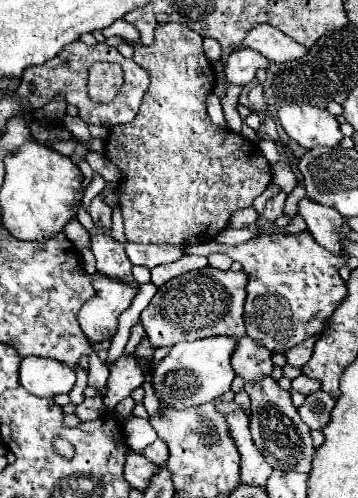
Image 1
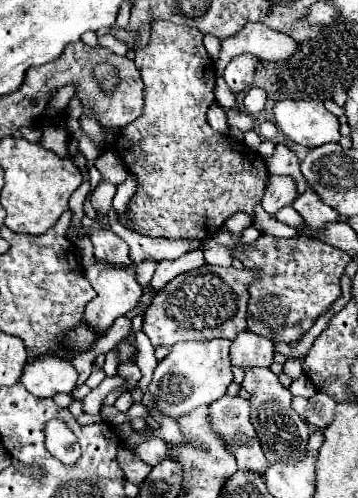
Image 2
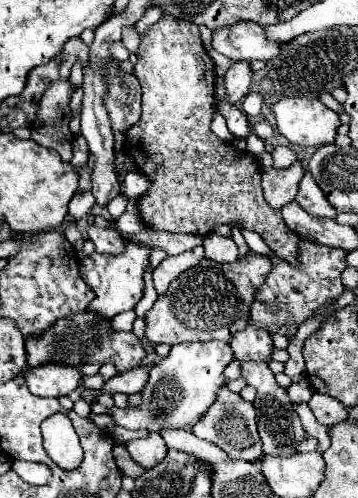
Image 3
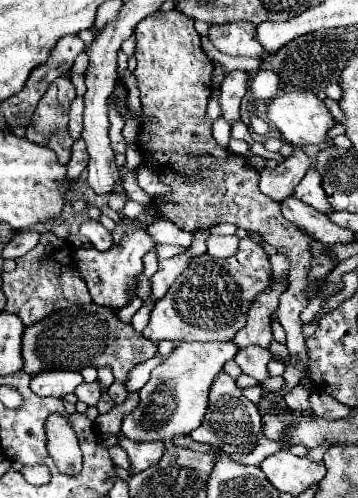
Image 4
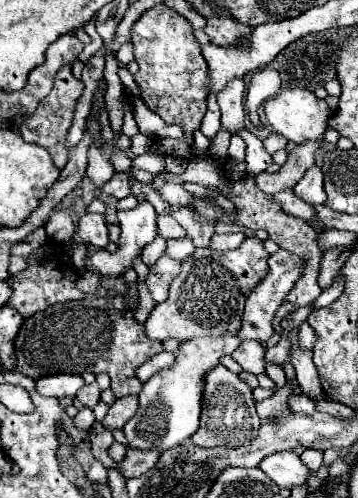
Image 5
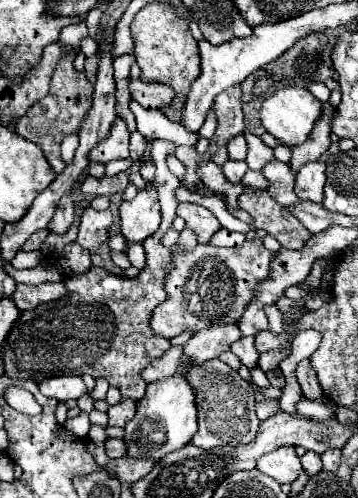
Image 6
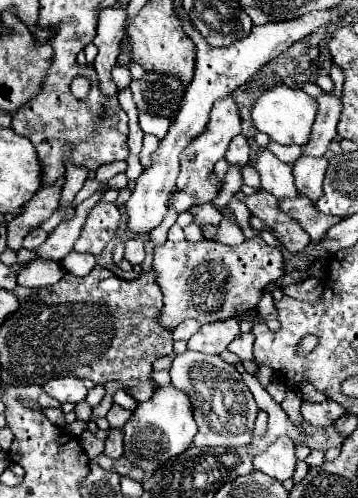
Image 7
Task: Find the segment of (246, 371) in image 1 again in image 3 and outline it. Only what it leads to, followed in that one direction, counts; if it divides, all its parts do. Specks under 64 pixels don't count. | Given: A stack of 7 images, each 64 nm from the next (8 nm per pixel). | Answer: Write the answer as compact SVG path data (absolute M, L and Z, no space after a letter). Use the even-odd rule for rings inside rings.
M246 326L244 330L236 332L236 336L232 336L230 342L232 350L234 350L234 358L236 360L270 360L270 352L272 352L272 336L268 334L268 330L258 328L258 326Z

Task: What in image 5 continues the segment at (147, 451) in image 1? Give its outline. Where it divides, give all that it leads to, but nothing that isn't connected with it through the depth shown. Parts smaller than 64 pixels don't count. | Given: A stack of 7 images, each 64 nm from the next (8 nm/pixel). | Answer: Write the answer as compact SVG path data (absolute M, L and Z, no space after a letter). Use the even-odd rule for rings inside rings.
M128 448L124 460L118 464L120 474L130 480L130 478L138 478L144 472L148 472L150 468L154 468L154 464L158 462L158 452L134 452L132 448Z

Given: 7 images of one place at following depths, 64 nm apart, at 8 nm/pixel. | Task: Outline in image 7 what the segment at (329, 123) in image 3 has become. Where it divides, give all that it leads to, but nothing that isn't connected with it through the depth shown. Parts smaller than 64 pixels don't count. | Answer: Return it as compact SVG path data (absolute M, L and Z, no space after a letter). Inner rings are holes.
M274 86L266 90L250 108L250 120L252 126L258 132L264 132L270 136L272 142L290 146L290 144L300 144L304 146L310 140L310 130L316 118L318 104L312 96L308 96L300 88L288 88L288 86Z

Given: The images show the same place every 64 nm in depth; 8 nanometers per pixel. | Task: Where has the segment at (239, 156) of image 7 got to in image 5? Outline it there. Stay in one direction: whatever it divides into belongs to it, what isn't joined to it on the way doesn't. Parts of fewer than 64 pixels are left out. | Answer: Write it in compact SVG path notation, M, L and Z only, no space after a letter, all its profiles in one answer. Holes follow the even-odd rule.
M234 134L231 136L230 145L228 148L228 156L229 156L229 158L238 160L238 161L245 160L246 143L237 134Z

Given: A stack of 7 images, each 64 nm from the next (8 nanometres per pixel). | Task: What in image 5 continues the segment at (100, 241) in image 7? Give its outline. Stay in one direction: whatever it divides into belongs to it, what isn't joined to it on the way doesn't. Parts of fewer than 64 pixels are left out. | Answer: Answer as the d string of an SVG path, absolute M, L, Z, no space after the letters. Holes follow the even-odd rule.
M86 212L86 214L78 220L76 236L78 236L84 244L88 244L88 246L106 248L110 240L108 240L108 226L106 226L104 214L90 214L90 212Z

